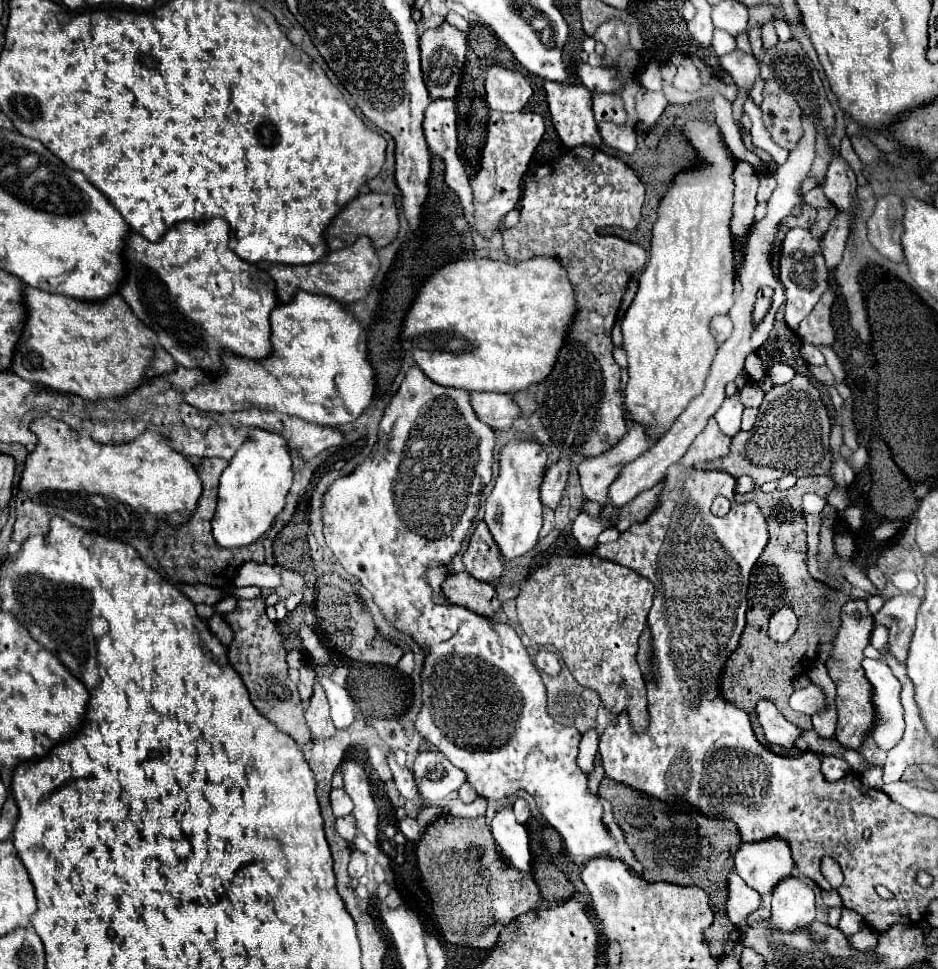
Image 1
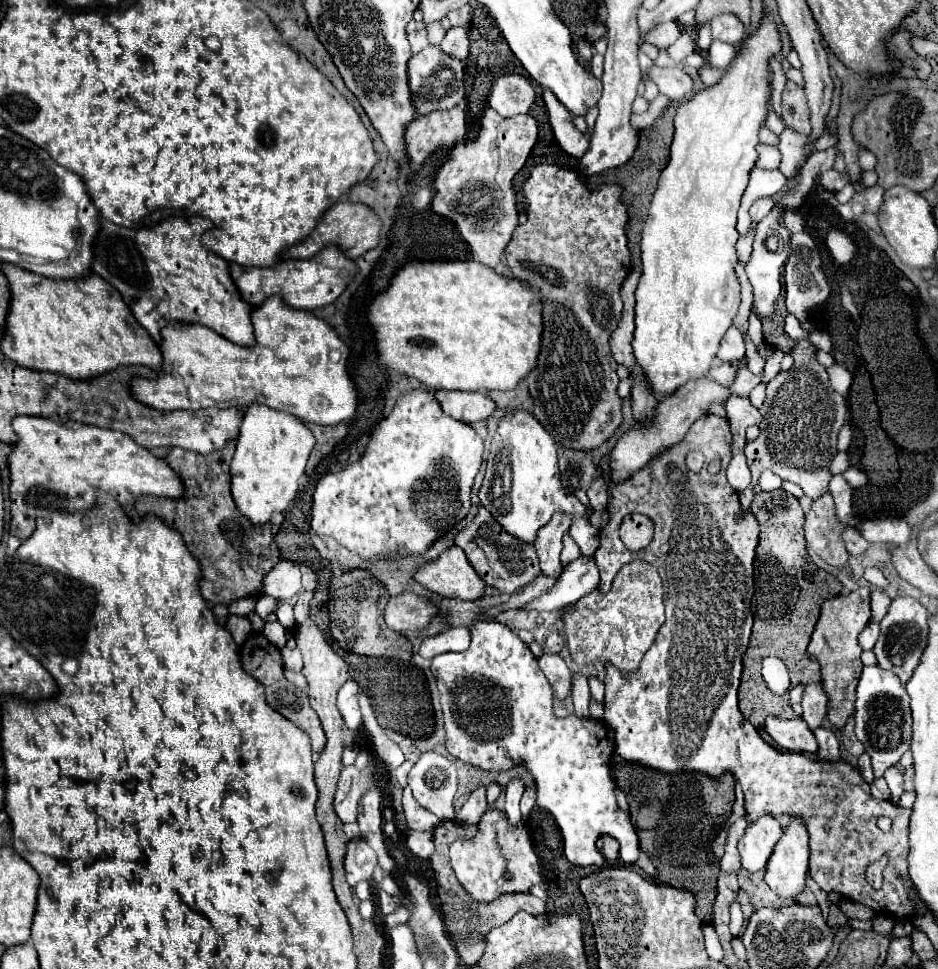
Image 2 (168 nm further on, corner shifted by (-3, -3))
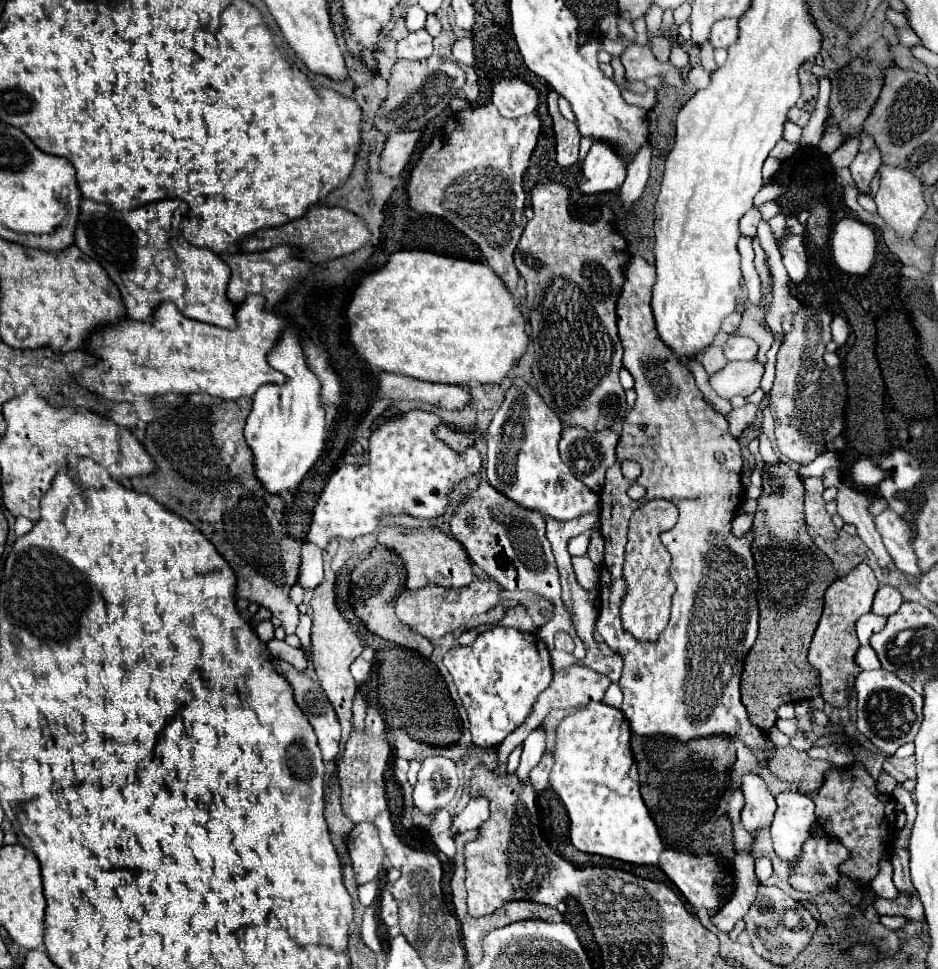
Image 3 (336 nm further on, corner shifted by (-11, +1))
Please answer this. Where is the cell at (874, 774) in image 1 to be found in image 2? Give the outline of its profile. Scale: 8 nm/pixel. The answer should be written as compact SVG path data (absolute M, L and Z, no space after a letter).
M864 667L860 681L856 685L854 701L854 733L858 741L866 747L866 753L872 757L872 769L876 777L882 777L888 767L892 767L912 739L912 717L910 717L910 699L896 675L884 671L882 667Z

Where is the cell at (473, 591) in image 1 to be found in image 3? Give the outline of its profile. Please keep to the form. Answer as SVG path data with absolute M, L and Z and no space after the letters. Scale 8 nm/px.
M382 527L378 533L378 543L392 549L392 553L404 561L408 589L420 589L428 583L436 583L440 587L464 587L476 581L476 573L472 571L472 563L464 551L464 545L438 527Z

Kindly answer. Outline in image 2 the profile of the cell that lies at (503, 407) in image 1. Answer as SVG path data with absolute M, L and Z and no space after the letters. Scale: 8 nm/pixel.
M434 391L434 397L442 411L458 421L486 421L496 413L496 405L484 393L464 393L464 391Z

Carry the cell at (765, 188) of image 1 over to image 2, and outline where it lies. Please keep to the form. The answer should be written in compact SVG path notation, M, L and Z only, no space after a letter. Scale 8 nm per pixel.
M770 197L758 199L758 201L750 207L750 219L752 219L752 225L760 223L760 221L770 213L770 209L772 209L772 207L774 207L774 203L772 203L772 199L770 199Z

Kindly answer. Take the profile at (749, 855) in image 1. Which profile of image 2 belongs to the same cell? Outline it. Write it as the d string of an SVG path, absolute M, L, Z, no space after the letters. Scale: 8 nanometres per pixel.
M762 815L752 821L738 841L742 867L748 871L762 871L768 863L772 847L776 845L776 839L780 837L780 831L782 827L772 815Z

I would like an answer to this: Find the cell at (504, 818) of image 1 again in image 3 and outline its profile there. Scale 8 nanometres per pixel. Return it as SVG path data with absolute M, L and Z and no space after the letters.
M538 727L534 729L526 741L524 741L524 751L522 751L522 759L520 765L516 769L516 777L520 781L528 781L528 775L532 771L532 767L536 767L536 763L540 763L542 755L544 755L544 731Z

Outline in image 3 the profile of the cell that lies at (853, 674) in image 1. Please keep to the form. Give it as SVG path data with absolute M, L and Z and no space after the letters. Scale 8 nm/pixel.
M864 563L854 567L846 577L836 579L826 589L824 613L814 633L814 639L808 651L808 661L820 671L820 693L832 707L844 709L850 701L854 679L860 673L860 667L854 661L856 651L860 647L856 637L856 621L862 615L870 613L876 591L878 591L878 581L874 577L874 571Z

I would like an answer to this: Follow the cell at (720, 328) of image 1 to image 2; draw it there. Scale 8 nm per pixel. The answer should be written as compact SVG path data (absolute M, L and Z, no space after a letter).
M730 327L720 341L720 349L718 349L716 357L722 361L732 361L732 359L740 359L742 355L744 355L742 333L736 327Z

